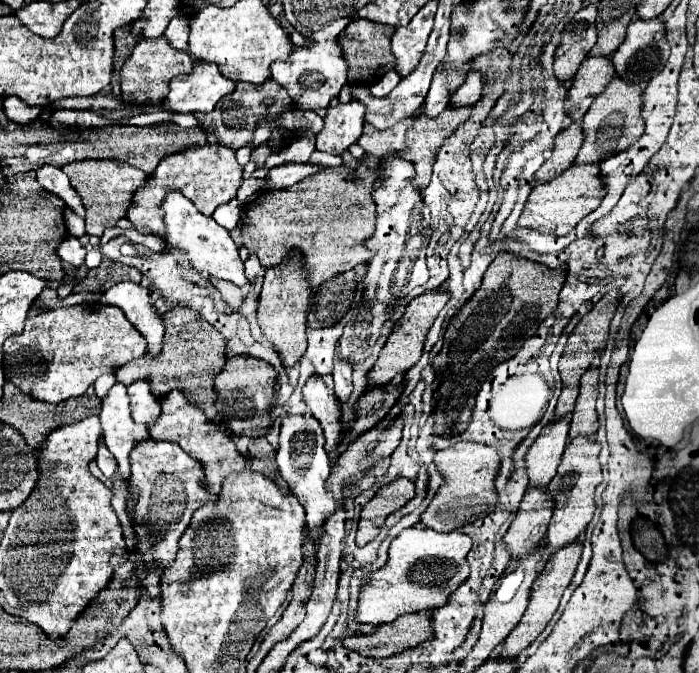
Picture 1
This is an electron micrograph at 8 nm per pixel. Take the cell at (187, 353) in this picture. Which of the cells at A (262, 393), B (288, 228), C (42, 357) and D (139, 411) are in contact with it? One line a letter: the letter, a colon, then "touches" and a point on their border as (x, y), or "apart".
A: touches (215, 388)
B: apart
C: touches (128, 362)
D: touches (149, 385)

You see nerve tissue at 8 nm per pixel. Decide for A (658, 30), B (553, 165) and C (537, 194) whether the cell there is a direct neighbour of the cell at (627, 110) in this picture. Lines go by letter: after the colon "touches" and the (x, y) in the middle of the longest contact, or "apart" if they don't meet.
A: touches (629, 82)
B: touches (582, 143)
C: touches (587, 163)

